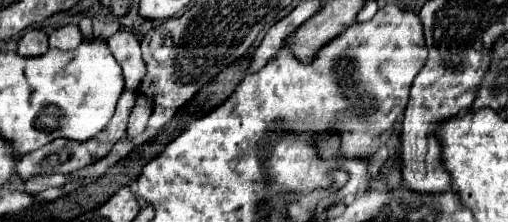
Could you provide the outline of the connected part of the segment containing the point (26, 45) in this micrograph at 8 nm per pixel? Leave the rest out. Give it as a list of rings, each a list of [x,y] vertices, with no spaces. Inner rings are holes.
[[[40,29],[26,31],[18,41],[18,55],[34,57],[34,55],[44,55],[46,51],[48,51],[48,35]]]

